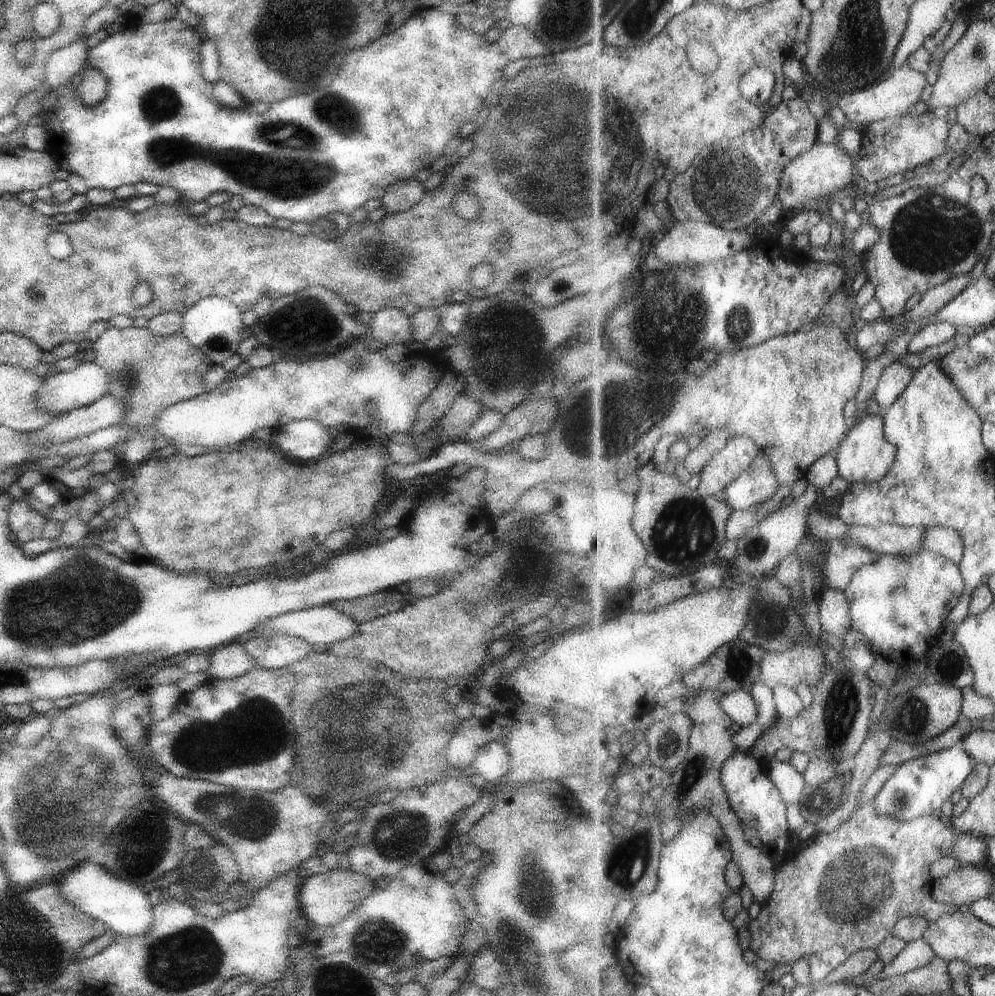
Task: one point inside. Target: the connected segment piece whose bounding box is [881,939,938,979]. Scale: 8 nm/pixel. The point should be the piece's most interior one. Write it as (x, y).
(919, 953)

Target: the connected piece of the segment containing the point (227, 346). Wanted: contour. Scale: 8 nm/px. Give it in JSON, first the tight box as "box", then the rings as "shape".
{"box":[181,297,244,365],"shape":[[[206,297],[186,311],[181,331],[190,341],[190,344],[208,356],[210,362],[214,365],[222,365],[224,360],[228,360],[230,356],[237,353],[236,350],[242,341],[240,338],[240,332],[244,328],[242,313],[236,304],[232,304],[226,298]]]}

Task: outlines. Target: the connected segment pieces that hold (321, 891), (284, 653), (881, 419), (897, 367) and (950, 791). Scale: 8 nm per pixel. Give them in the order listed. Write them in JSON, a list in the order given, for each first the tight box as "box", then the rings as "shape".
[{"box":[300,869,376,929],"shape":[[[329,869],[326,873],[305,875],[300,891],[300,904],[304,917],[314,929],[333,927],[346,920],[363,900],[376,888],[374,881],[352,869]]]},{"box":[256,635,312,670],"shape":[[[294,635],[277,636],[268,641],[266,652],[256,659],[258,667],[276,670],[306,658],[312,652],[312,645]]]},{"box":[837,412,898,483],"shape":[[[869,412],[866,418],[859,417],[857,423],[850,427],[849,435],[837,451],[837,461],[840,474],[851,483],[877,483],[884,476],[888,476],[890,469],[897,463],[898,448],[886,436],[885,421],[885,415],[876,416]]]},{"box":[875,361,918,413],"shape":[[[904,361],[896,362],[884,372],[875,394],[884,413],[905,394],[908,386],[914,382],[916,374],[918,374],[918,369],[908,366]]]},{"box":[876,745,978,820],"shape":[[[954,745],[948,750],[929,754],[915,761],[902,763],[900,770],[886,782],[876,796],[878,812],[902,820],[940,813],[942,806],[952,800],[952,796],[974,772],[978,763],[960,745]]]}]

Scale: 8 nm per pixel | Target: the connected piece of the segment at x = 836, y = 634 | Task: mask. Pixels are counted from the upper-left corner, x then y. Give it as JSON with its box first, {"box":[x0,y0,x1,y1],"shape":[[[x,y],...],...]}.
{"box":[821,587,852,650],"shape":[[[834,587],[825,589],[821,595],[821,623],[832,638],[832,644],[838,650],[842,645],[843,637],[852,628],[852,614],[850,601],[846,598],[844,589]]]}

